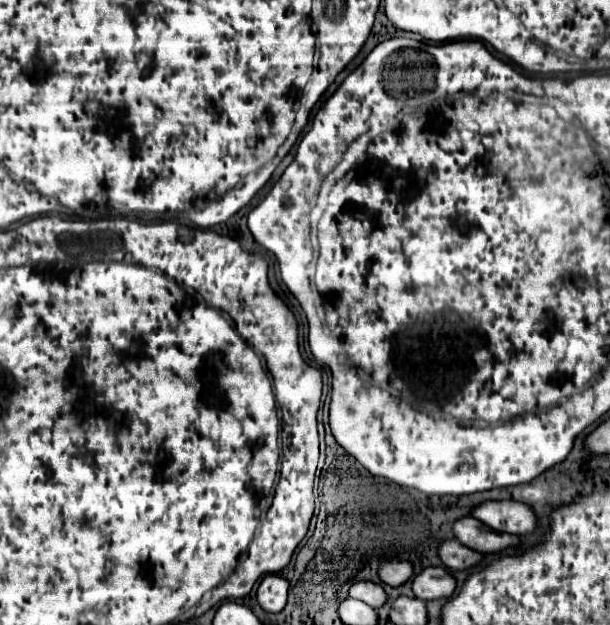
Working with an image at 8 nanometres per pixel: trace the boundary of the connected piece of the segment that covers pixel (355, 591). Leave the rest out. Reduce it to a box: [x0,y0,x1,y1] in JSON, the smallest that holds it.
[350,581,388,609]

